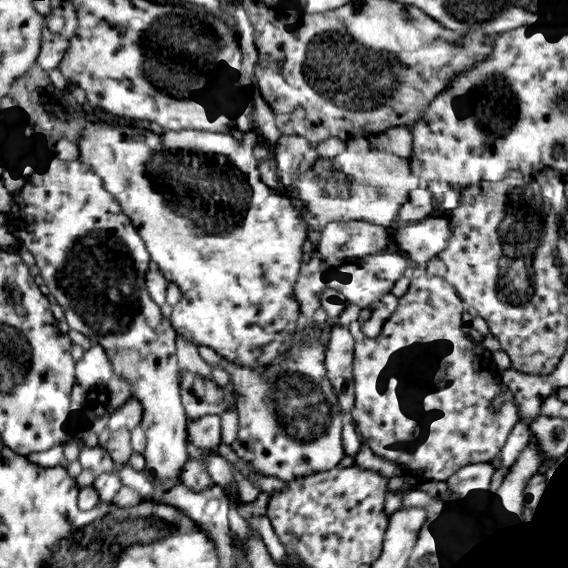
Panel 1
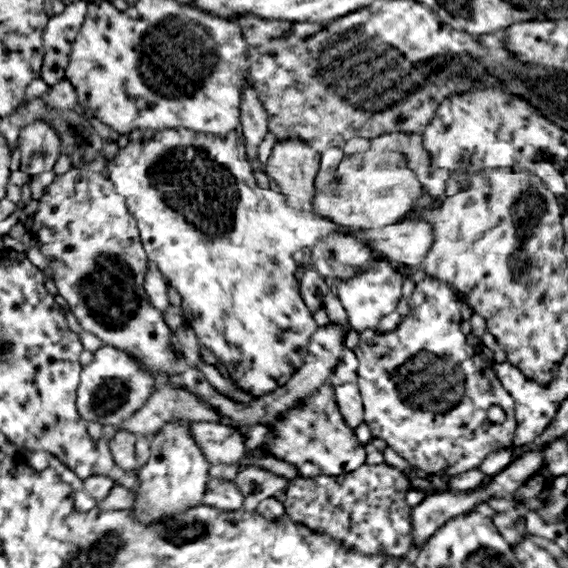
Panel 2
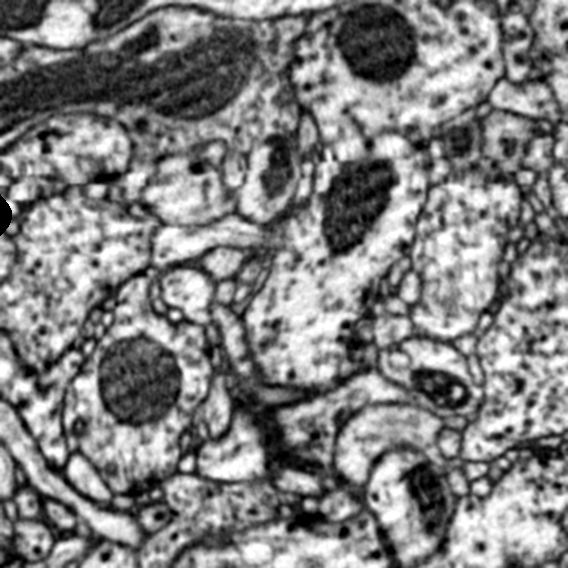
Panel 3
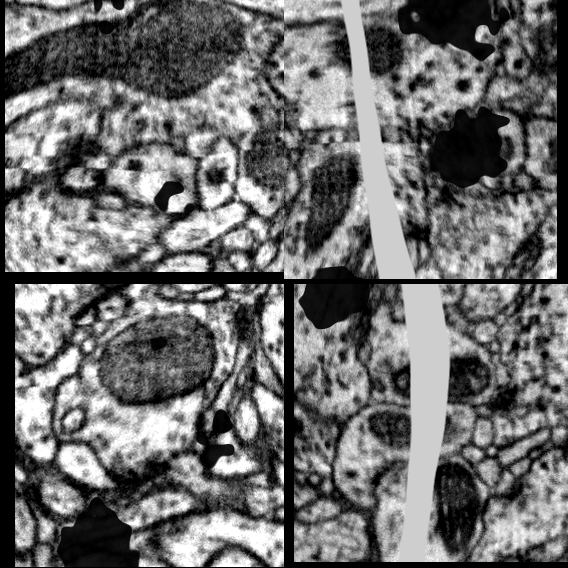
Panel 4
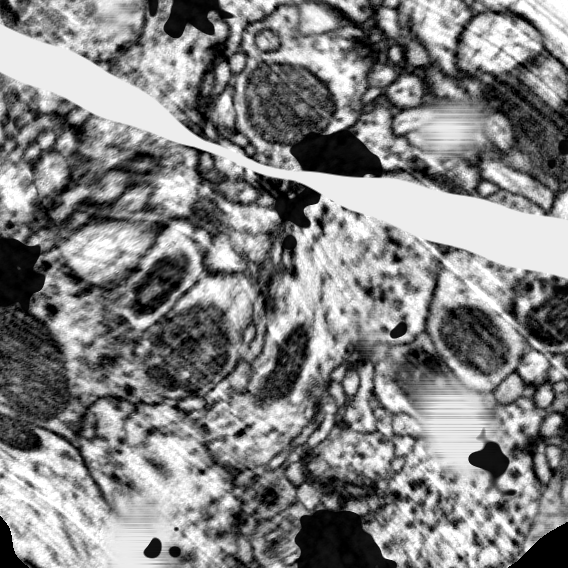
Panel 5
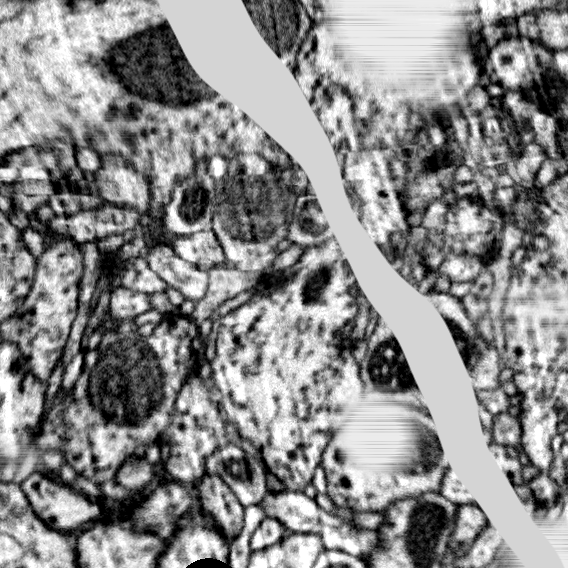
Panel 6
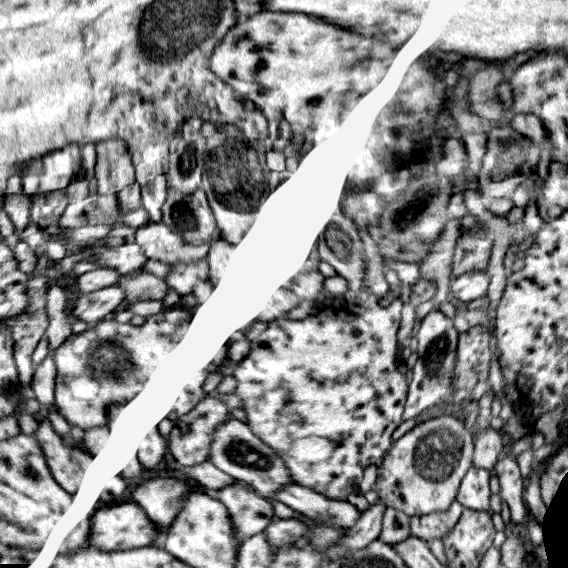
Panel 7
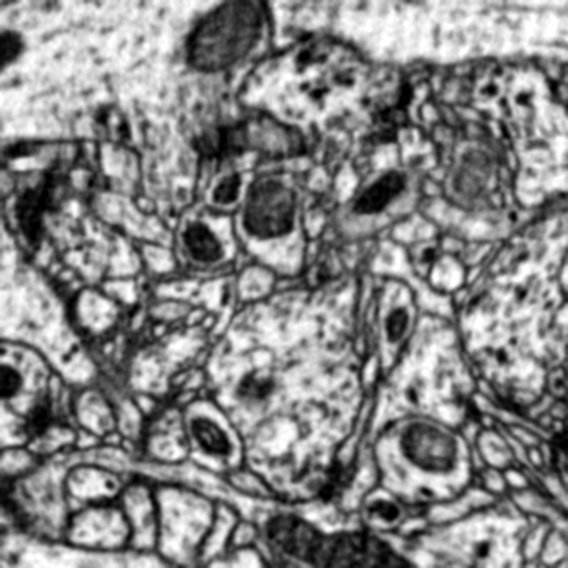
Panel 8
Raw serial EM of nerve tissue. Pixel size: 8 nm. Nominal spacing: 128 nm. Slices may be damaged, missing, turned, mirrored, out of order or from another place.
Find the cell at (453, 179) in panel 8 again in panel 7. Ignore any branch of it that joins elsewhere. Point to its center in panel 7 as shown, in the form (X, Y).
(511, 158)

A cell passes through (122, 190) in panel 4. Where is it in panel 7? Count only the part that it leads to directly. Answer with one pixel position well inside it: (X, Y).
(112, 165)

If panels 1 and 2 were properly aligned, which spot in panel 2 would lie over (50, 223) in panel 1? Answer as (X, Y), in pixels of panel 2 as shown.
(59, 234)

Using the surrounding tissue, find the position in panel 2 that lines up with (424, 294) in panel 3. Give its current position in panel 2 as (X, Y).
(136, 296)

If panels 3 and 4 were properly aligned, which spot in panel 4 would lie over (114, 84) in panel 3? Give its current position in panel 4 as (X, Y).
(110, 56)

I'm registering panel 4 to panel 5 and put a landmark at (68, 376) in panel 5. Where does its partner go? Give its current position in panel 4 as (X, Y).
(222, 71)

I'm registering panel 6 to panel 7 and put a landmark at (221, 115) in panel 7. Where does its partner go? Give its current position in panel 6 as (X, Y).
(244, 152)

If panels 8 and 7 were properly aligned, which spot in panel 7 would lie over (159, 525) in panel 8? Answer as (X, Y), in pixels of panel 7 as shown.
(164, 522)

